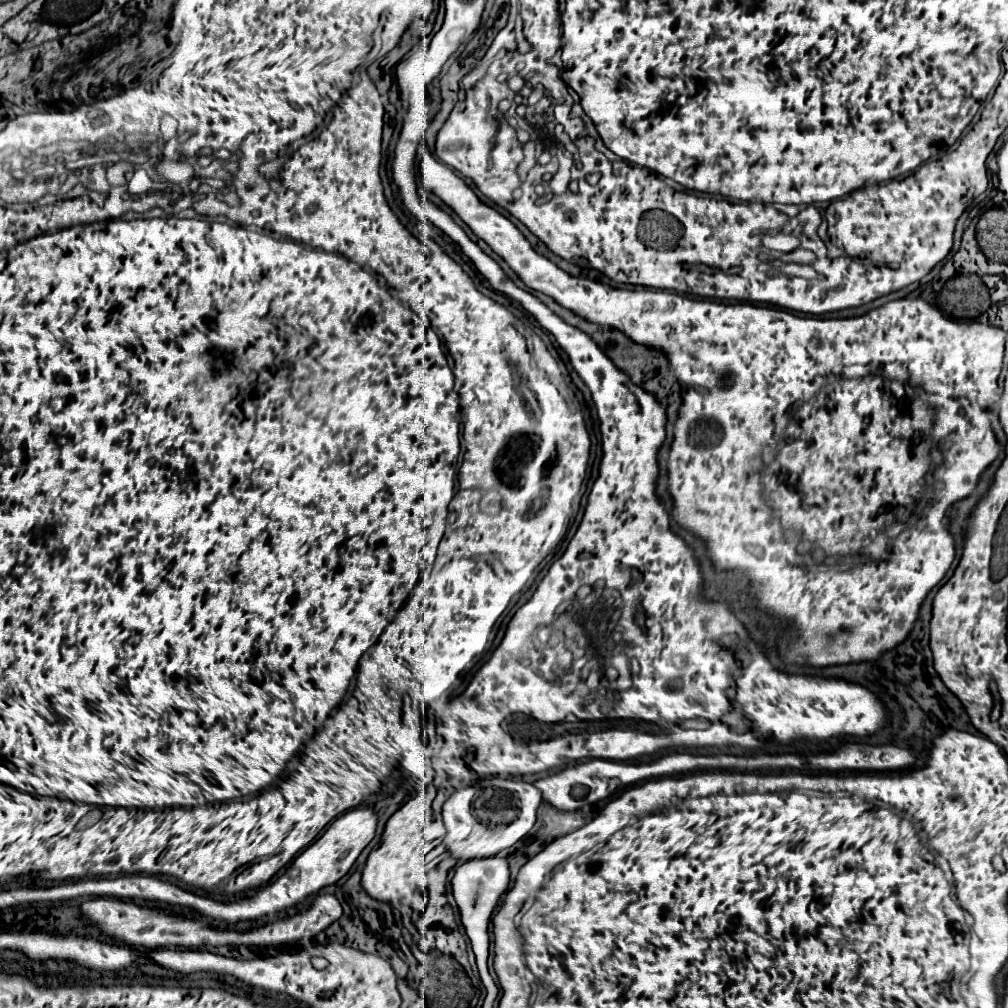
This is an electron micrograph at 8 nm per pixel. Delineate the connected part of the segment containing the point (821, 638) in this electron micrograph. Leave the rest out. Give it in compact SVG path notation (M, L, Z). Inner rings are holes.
M420 148L420 154L418 154L418 160L420 160L420 174L422 174L422 182L424 182L424 186L430 190L430 192L434 192L440 200L444 200L470 228L472 228L472 232L478 236L478 238L482 238L498 256L502 256L506 262L508 262L508 266L522 278L522 282L528 286L528 288L532 288L532 290L536 290L536 292L544 292L544 294L548 294L548 296L552 296L558 304L562 304L564 308L568 308L568 310L572 310L572 312L576 312L576 314L580 314L580 316L584 316L586 320L590 320L590 322L598 322L598 324L604 324L604 326L612 326L612 328L618 328L618 330L622 330L626 336L630 336L634 342L640 342L640 344L646 344L646 346L654 346L654 348L658 348L658 350L664 350L666 354L668 354L668 358L670 358L670 366L672 366L672 370L674 370L674 374L678 376L678 380L680 380L680 384L682 384L682 408L680 408L680 416L678 416L678 422L676 422L676 428L674 428L674 442L672 442L672 450L670 450L670 458L668 458L668 488L670 488L670 494L672 494L672 498L674 498L674 506L676 506L676 522L680 522L680 526L684 526L686 530L690 530L690 532L694 532L694 534L698 534L700 538L704 538L706 542L708 542L708 550L710 550L710 558L714 560L714 564L716 564L716 568L718 570L738 570L738 572L734 572L738 578L750 578L750 588L748 588L748 592L752 594L752 598L748 600L748 604L750 604L750 608L762 608L762 610L766 610L766 612L770 612L770 614L774 614L774 616L780 616L780 618L784 618L784 620L790 620L790 622L794 622L794 630L784 638L784 640L780 640L780 650L782 650L782 654L784 654L784 658L788 660L788 662L798 662L798 664L802 664L802 662L808 662L810 666L816 666L816 668L822 668L822 666L832 666L832 664L850 664L850 662L862 662L862 660L876 660L878 656L880 656L880 652L884 652L884 650L890 650L890 648L894 648L896 644L900 644L906 636L908 636L908 632L912 630L912 624L914 624L914 620L918 618L918 608L920 608L920 604L924 602L924 598L926 598L926 594L944 578L944 574L948 572L948 568L950 568L950 564L952 564L952 560L954 560L954 556L956 556L956 548L954 548L954 540L952 540L952 536L946 532L946 528L944 528L944 524L942 524L942 518L944 518L944 512L946 512L946 508L952 504L952 502L956 502L956 500L962 500L962 498L966 498L968 494L972 494L972 490L976 488L976 482L978 482L978 478L980 478L980 472L984 472L984 468L998 456L998 452L1000 452L1000 448L998 448L998 440L996 440L996 436L994 436L994 432L992 432L992 422L990 422L990 418L988 418L988 414L990 414L990 410L994 408L994 406L999 406L1000 404L1000 391L1001 387L998 385L998 374L1000 374L1000 368L1002 368L1003 362L1003 355L1005 349L1005 337L1004 330L1002 328L998 328L998 326L990 326L990 324L980 324L980 322L972 322L972 324L966 324L966 322L954 322L953 319L944 316L936 306L932 306L932 304L928 304L928 302L924 302L924 300L920 300L920 298L902 298L902 300L892 300L892 302L888 302L888 304L884 304L884 306L880 306L880 308L876 308L876 310L872 310L872 312L868 312L868 314L864 314L864 316L858 316L858 318L846 318L846 320L816 320L816 318L798 318L798 316L794 316L794 314L790 314L790 312L784 312L784 310L774 310L774 308L764 308L764 306L754 306L754 304L718 304L718 302L710 302L710 300L690 300L690 298L686 298L686 296L682 296L682 294L674 294L674 292L654 292L654 290L642 290L642 292L632 292L632 290L618 290L618 288L610 288L610 286L606 286L606 284L600 284L600 282L594 282L594 280L588 280L588 278L576 278L576 276L570 276L570 274L566 274L564 270L560 270L556 264L552 264L548 258L544 258L544 256L540 256L540 254L536 254L534 250L532 250L532 246L530 246L530 242L524 238L524 234L506 218L506 216L502 216L498 210L494 210L494 208L490 208L490 206L486 206L484 202L480 202L478 200L478 196L466 186L466 182L460 178L460 176L456 176L454 174L454 170L452 168L448 168L446 164L442 164L442 162L438 162L430 152L428 152L428 148ZM868 362L872 362L872 364L880 364L880 366L868 366L868 368L872 368L872 372L876 374L876 376L866 376L866 378L858 378L858 380L844 380L844 376L842 376L842 372L844 372L844 368L846 366L866 366ZM828 376L836 376L838 380L836 382L830 382L830 384L826 384L826 386L820 386L820 378L828 378ZM900 380L906 380L910 386L918 386L918 388L922 388L924 392L928 392L928 394L940 394L940 406L932 406L934 408L934 412L932 412L932 408L926 404L926 402L920 402L918 398L914 398L912 396L912 388L904 388L904 384L900 382ZM930 426L932 426L932 432L934 434L942 434L940 436L940 454L942 454L942 462L936 466L936 470L934 470L934 474L932 474L932 480L934 480L934 496L936 496L936 500L934 502L926 502L926 504L922 504L920 506L920 510L922 510L922 518L918 518L916 520L916 524L914 526L910 526L910 528L906 528L906 534L898 534L892 542L890 542L890 552L888 552L888 558L886 560L872 560L870 556L866 558L866 562L864 564L856 564L856 566L852 566L852 568L848 568L848 570L842 570L842 568L836 568L834 564L832 566L828 566L826 562L822 562L822 564L816 564L814 566L814 570L808 570L806 566L796 566L796 564L792 564L790 560L792 558L796 558L796 536L790 536L792 532L784 532L781 528L794 528L794 530L802 530L802 534L804 534L804 546L808 548L808 550L814 550L816 554L836 554L836 556L846 556L846 554L852 554L852 552L858 552L858 554L868 554L870 552L870 542L877 536L881 531L884 531L887 527L891 525L893 521L896 519L896 515L893 513L889 513L888 504L890 506L902 506L910 511L910 516L912 516L912 511L914 511L914 500L918 500L918 496L922 494L922 490L924 490L924 476L926 476L926 472L928 472L928 444L922 444L922 448L916 448L914 446L914 442L912 442L912 436L916 434L916 432L926 432L926 434L930 434ZM772 454L776 454L774 456L774 460L768 464L768 466L764 466L764 460L768 460L768 458L772 458Z

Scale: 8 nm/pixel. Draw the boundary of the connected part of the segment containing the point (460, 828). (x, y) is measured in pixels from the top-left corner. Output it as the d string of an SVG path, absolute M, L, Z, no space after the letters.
M488 778L474 786L456 790L442 806L442 818L446 826L444 846L448 854L458 862L494 856L500 850L514 846L524 834L530 832L536 822L536 810L540 804L542 796L530 782L508 782L500 778Z

